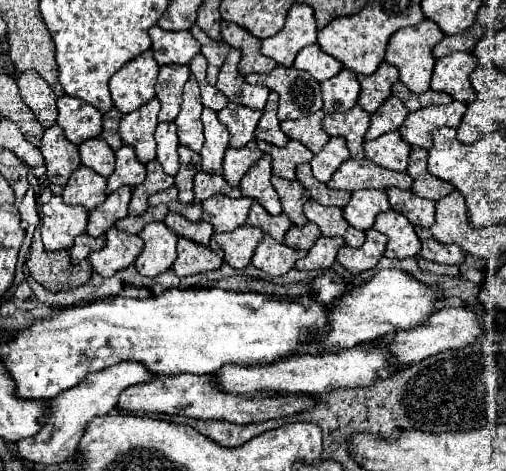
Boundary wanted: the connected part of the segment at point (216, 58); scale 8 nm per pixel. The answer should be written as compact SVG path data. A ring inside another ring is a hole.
M197 24L191 26L191 34L197 38L197 42L201 44L201 54L207 58L207 82L211 82L211 86L215 86L217 82L217 76L219 76L219 70L225 62L225 56L227 52L231 50L231 46L227 46L227 42L217 42L217 40L211 40Z

